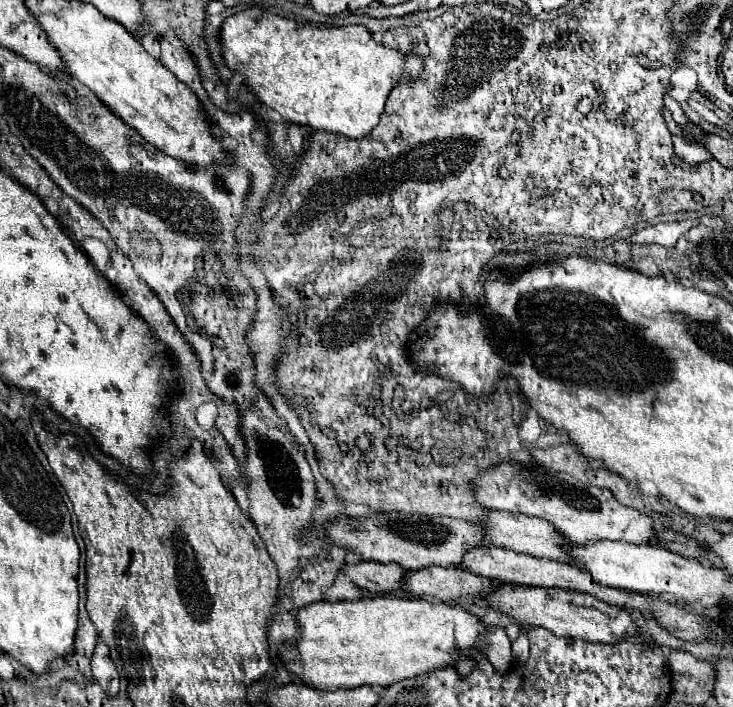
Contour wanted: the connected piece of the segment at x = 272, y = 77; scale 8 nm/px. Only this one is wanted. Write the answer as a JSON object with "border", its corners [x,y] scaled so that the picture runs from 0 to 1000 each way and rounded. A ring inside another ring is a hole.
{"border":[[[337,13],[310,24],[302,38],[299,64],[307,81],[318,81],[318,103],[332,109],[340,129],[345,129],[364,154],[378,157],[394,174],[413,177],[427,185],[460,188],[473,197],[495,197],[517,174],[525,140],[544,115],[544,106],[555,100],[569,109],[577,95],[572,81],[550,81],[542,72],[512,61],[495,35],[443,41],[386,27],[356,13]]]}

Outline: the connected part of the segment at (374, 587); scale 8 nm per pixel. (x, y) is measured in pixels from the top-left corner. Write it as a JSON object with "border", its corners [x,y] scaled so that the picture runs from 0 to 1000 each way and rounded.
{"border":[[[468,796],[465,810],[473,813],[484,827],[490,827],[492,833],[503,836],[503,839],[533,839],[544,830],[547,819],[550,819],[550,805],[539,796]]]}

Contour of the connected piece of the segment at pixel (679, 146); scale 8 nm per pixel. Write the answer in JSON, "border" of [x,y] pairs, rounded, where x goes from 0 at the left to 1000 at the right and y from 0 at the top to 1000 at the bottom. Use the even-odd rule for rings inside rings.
{"border":[[[918,191],[918,208],[921,208],[921,216],[926,222],[932,222],[935,228],[940,228],[940,231],[954,231],[954,228],[970,225],[970,219],[956,205],[943,202],[943,199],[935,199],[926,191]]]}

